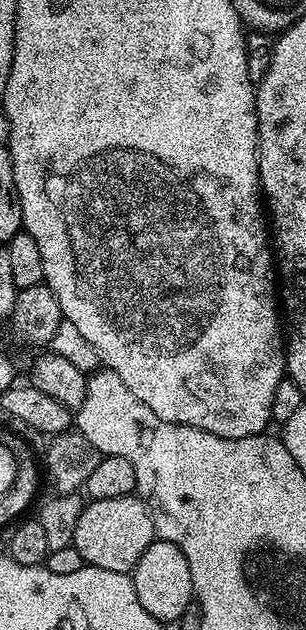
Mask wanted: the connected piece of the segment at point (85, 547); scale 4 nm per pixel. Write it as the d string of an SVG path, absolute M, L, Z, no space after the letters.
M131 494L126 497L91 500L85 506L82 517L78 517L78 529L74 529L72 546L78 549L78 553L82 553L87 566L110 569L114 573L126 575L136 568L138 557L142 557L142 553L146 553L146 549L156 538L156 522L152 519L152 511L147 502L135 494Z

